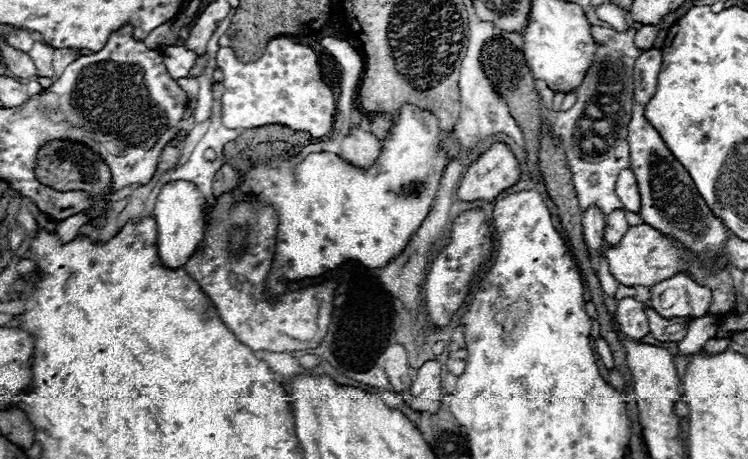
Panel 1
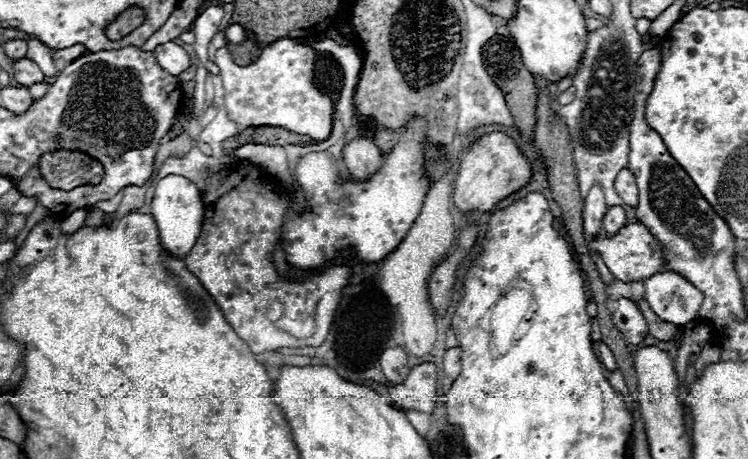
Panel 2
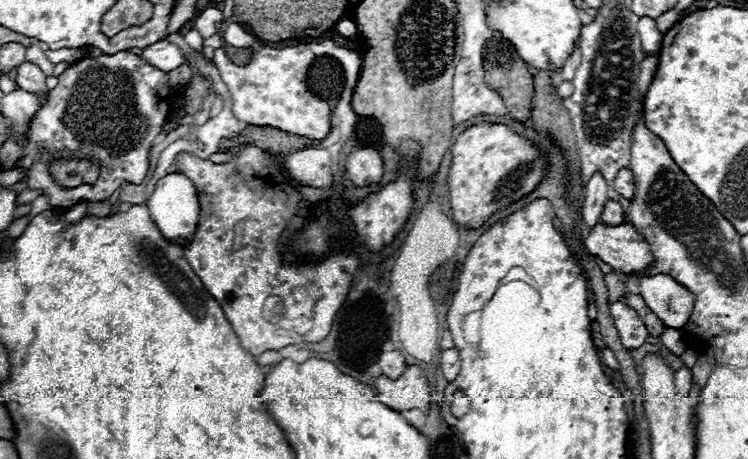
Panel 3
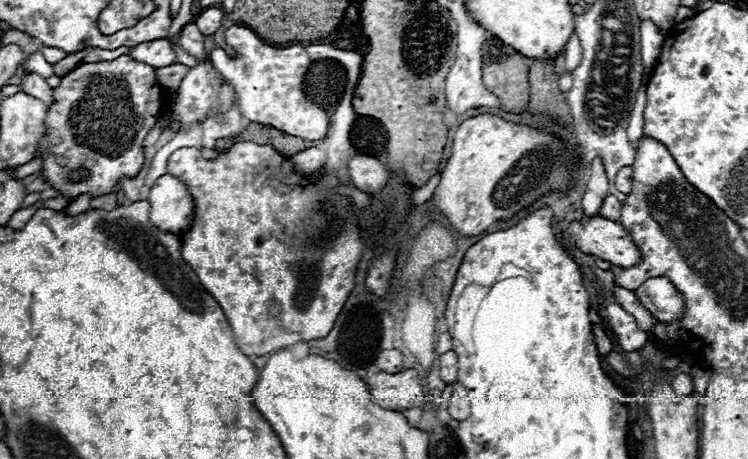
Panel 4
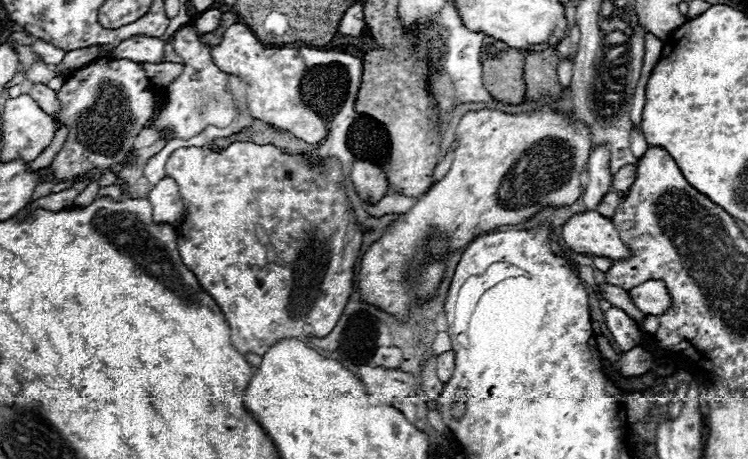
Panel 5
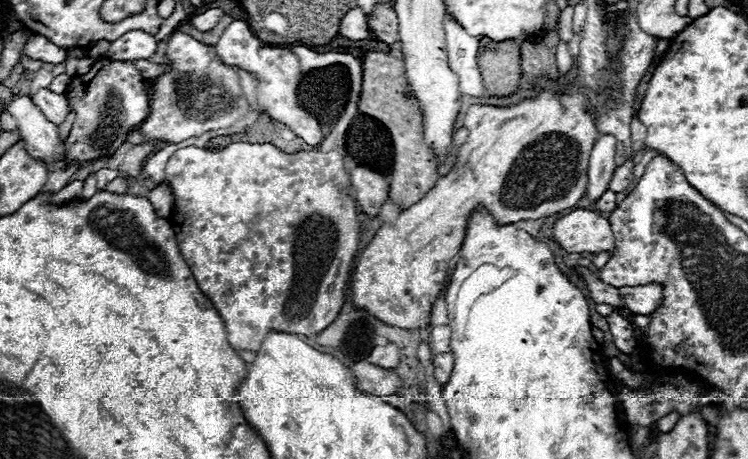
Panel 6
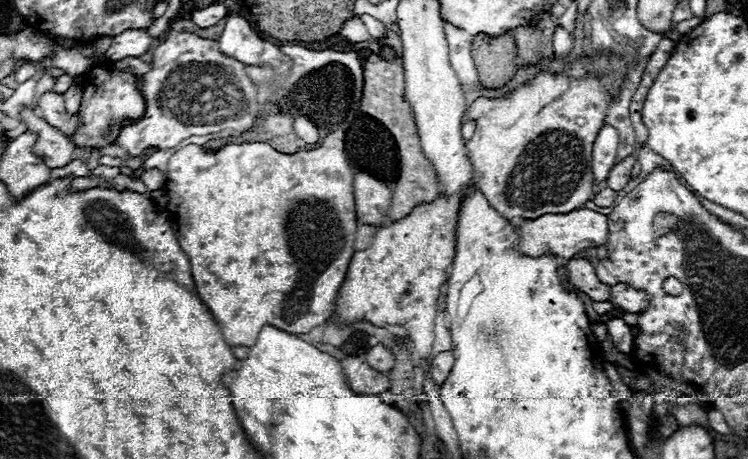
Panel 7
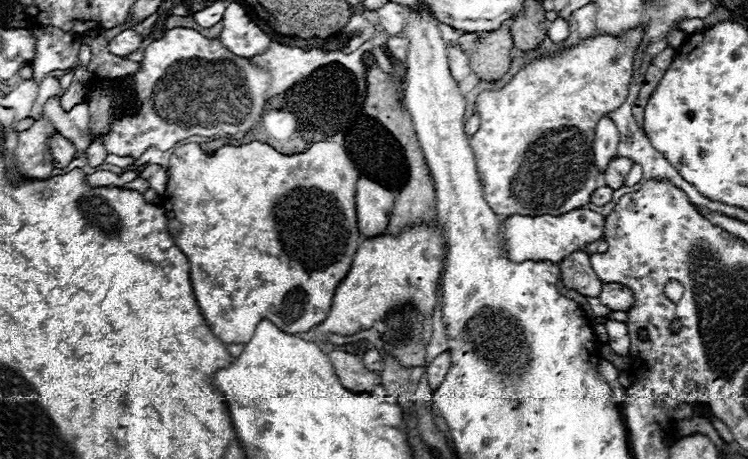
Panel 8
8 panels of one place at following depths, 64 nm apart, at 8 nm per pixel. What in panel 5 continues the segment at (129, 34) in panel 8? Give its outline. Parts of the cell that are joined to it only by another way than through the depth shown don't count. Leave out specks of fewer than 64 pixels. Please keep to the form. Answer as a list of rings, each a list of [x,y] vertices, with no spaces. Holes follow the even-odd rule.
[[[132,36],[112,48],[112,58],[132,60],[132,62],[152,62],[158,64],[164,54],[164,42],[150,36]]]

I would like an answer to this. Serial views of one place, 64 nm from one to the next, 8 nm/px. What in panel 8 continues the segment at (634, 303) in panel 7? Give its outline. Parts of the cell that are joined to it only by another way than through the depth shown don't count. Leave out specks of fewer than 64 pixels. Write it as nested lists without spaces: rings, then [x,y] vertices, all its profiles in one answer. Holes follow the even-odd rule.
[[[602,284],[602,292],[598,294],[598,300],[610,310],[628,310],[634,302],[632,292],[622,284]]]

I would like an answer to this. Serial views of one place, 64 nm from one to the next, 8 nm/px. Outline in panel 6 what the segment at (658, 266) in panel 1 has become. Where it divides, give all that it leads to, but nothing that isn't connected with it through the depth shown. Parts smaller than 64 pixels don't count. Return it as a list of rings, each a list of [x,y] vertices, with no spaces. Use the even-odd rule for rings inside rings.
[[[572,210],[570,214],[560,216],[552,226],[552,236],[566,254],[614,250],[610,222],[594,210]]]

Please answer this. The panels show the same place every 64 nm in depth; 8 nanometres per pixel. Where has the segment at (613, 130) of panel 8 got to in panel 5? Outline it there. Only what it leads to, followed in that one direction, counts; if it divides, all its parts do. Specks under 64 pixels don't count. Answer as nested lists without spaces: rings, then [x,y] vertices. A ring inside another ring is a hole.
[[[596,146],[588,158],[588,184],[584,188],[584,204],[588,210],[596,210],[598,202],[608,194],[612,184],[610,174],[610,148]]]

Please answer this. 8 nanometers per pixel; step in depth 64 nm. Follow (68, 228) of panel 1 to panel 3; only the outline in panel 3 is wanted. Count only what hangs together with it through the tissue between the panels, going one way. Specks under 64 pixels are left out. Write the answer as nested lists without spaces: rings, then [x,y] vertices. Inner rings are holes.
[[[78,202],[78,204],[74,204],[70,210],[66,210],[66,214],[64,214],[66,220],[68,220],[68,222],[78,222],[78,220],[86,214],[86,206],[88,206],[86,202]]]

